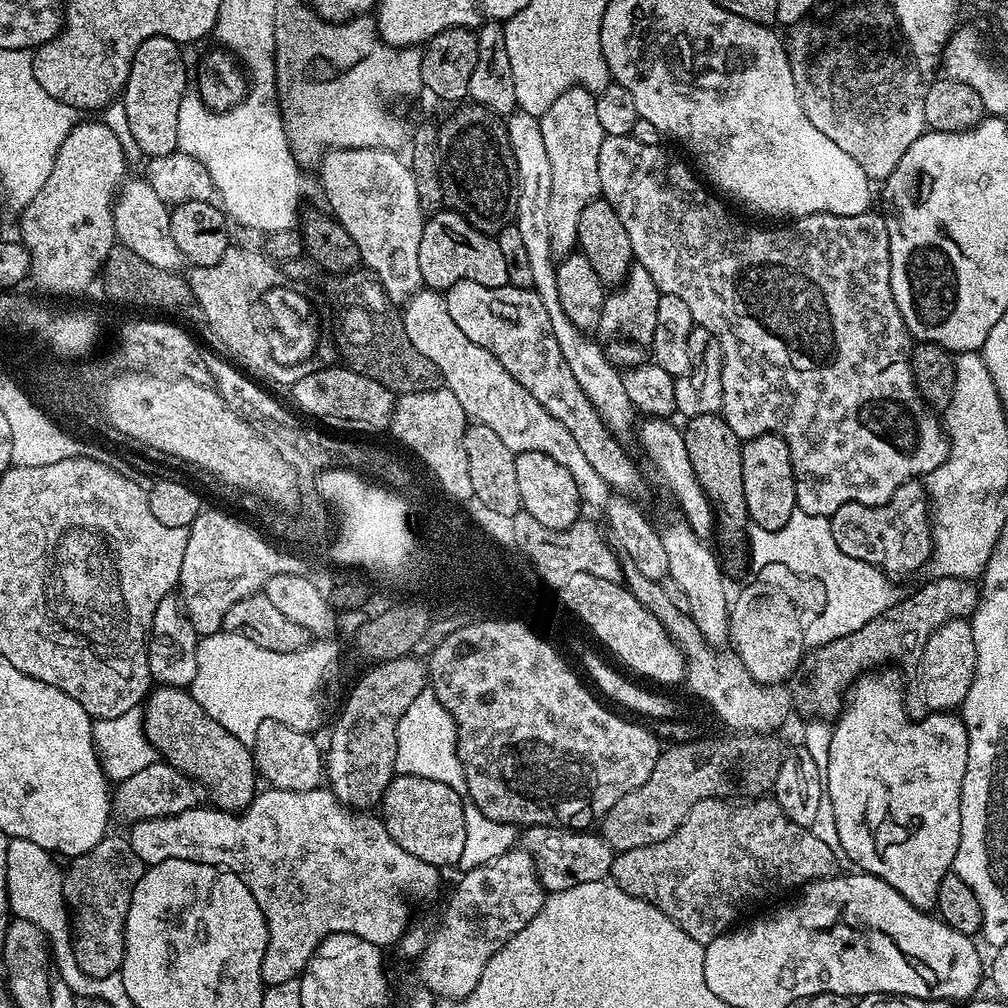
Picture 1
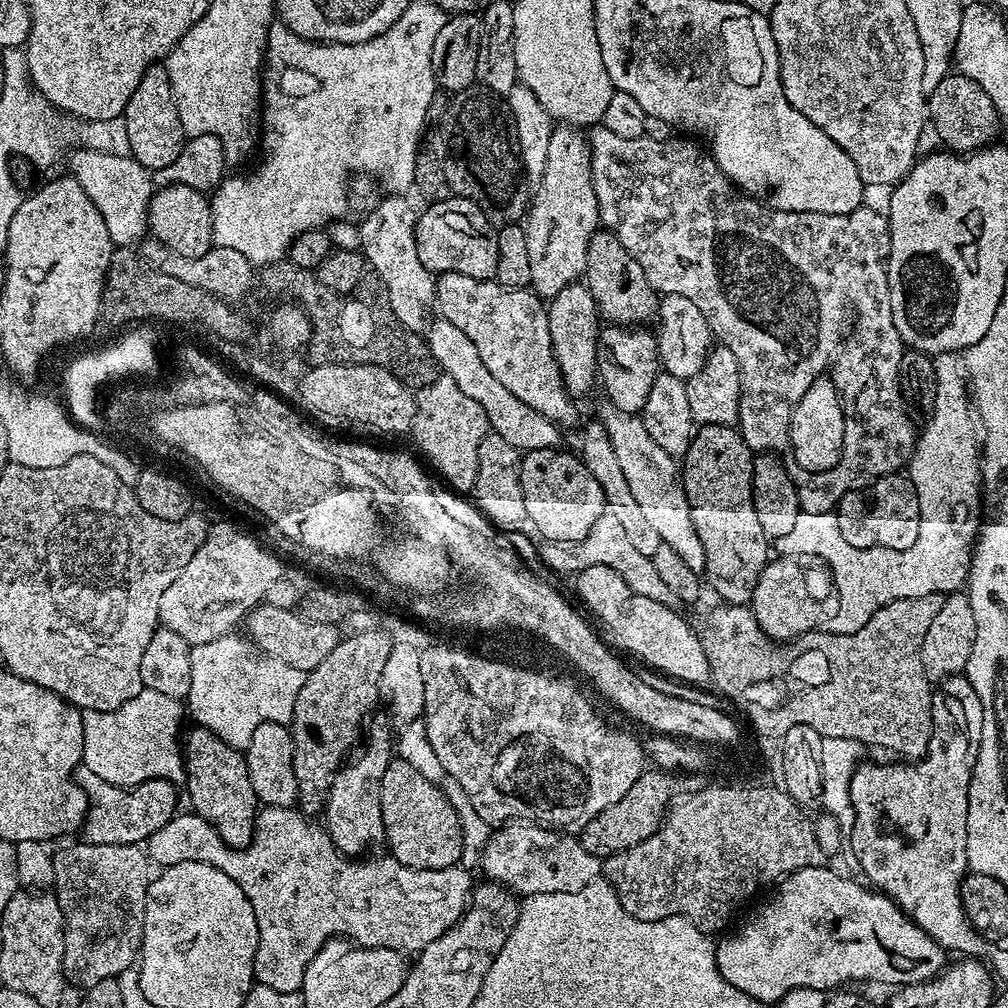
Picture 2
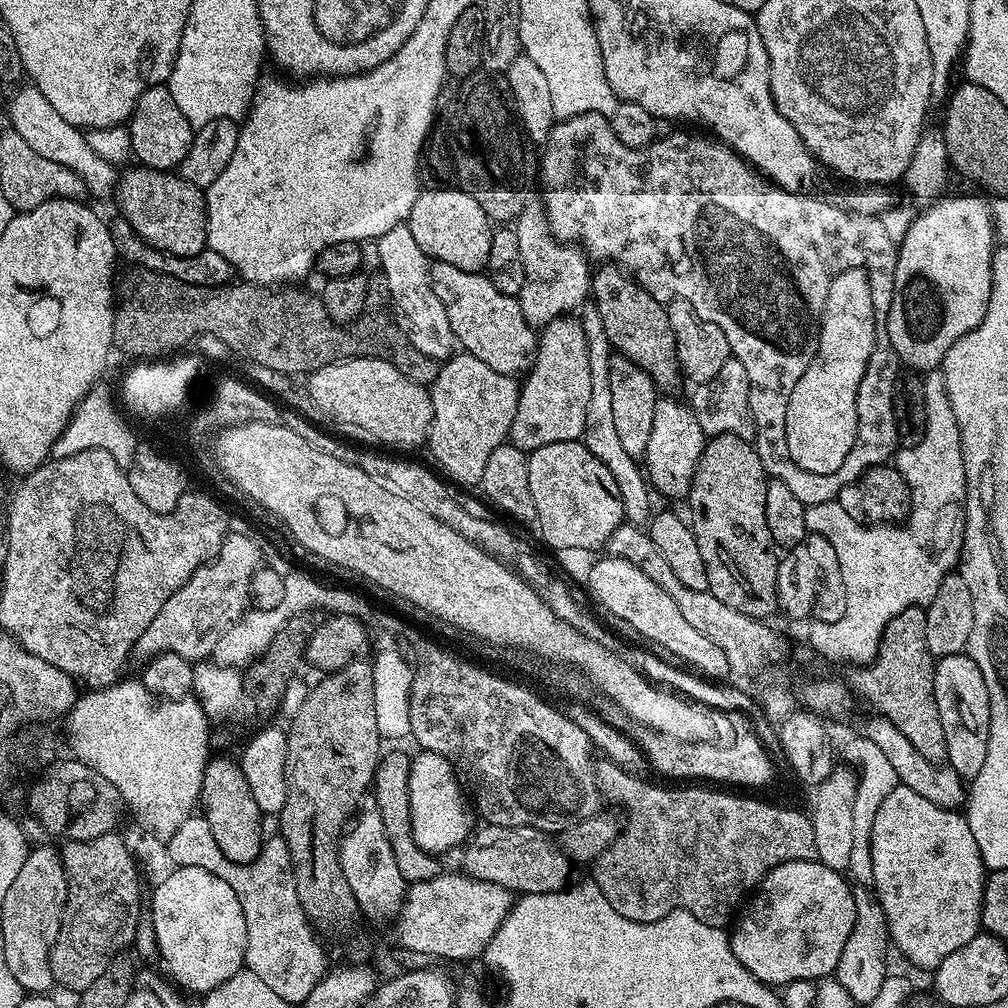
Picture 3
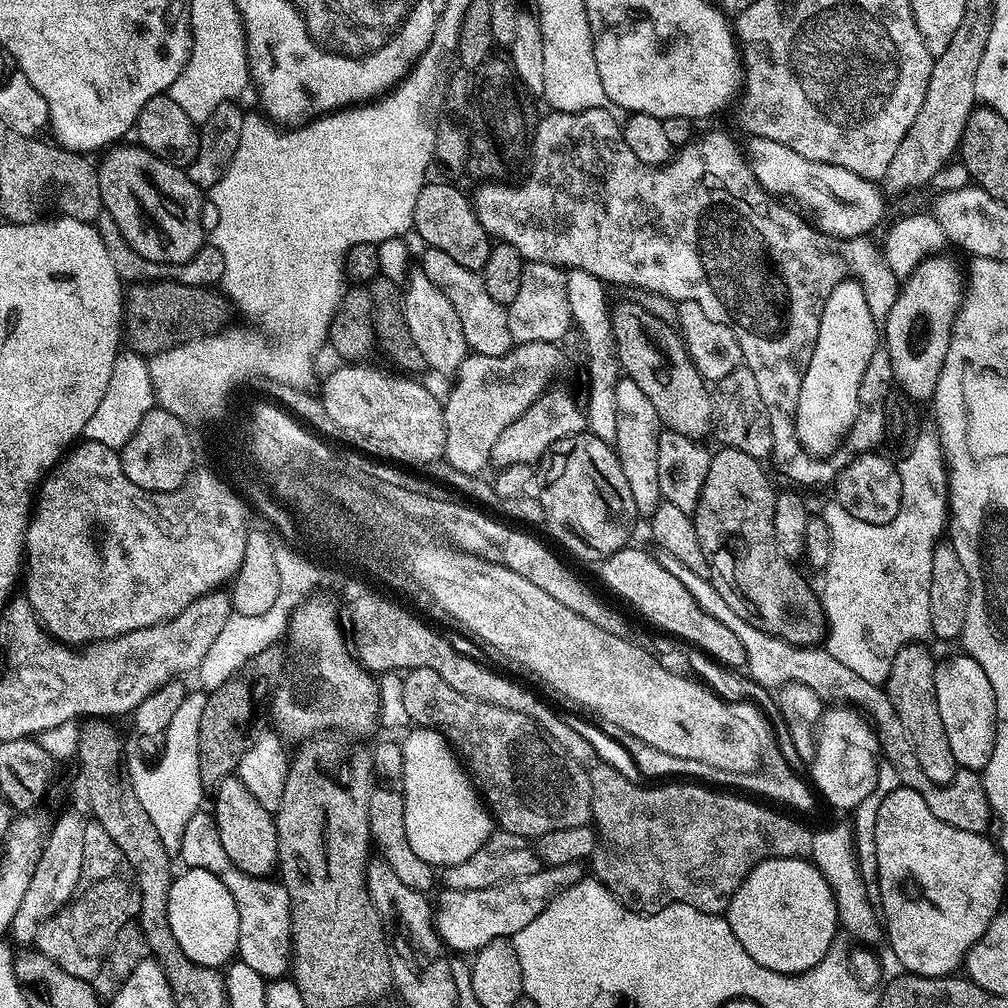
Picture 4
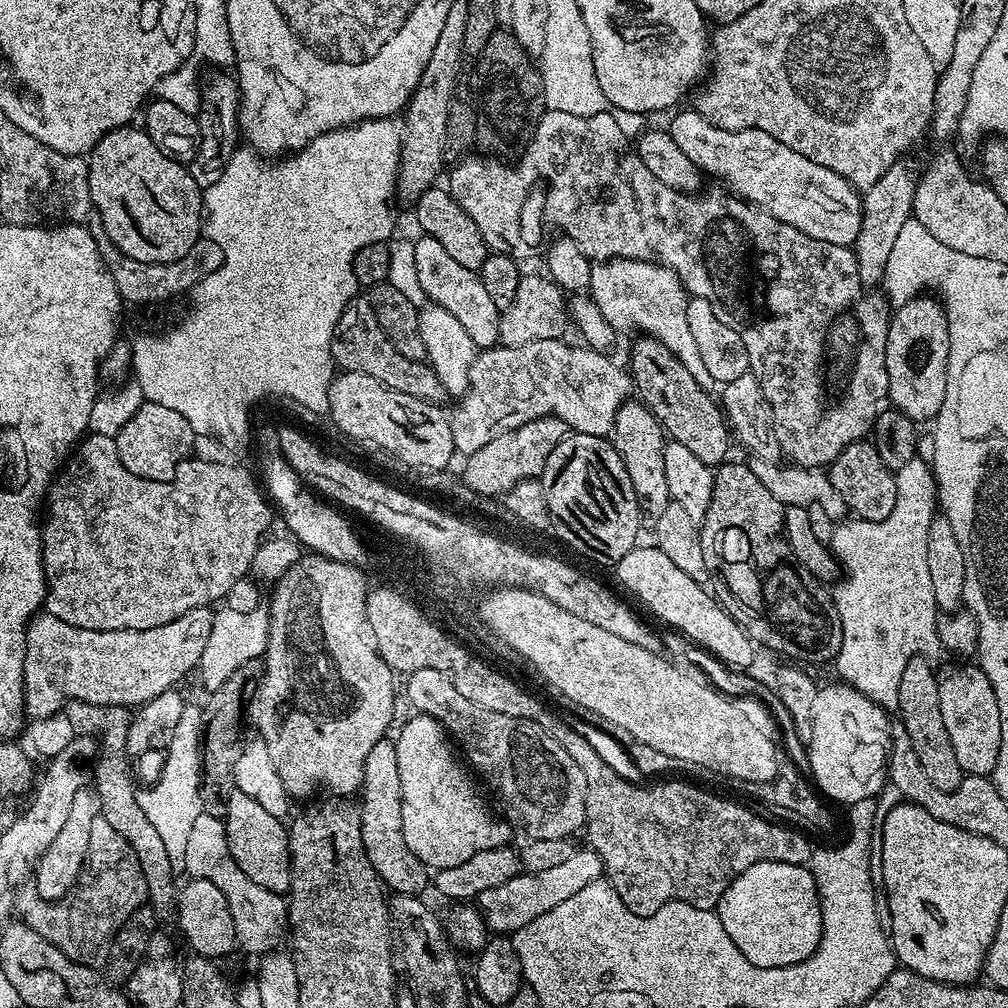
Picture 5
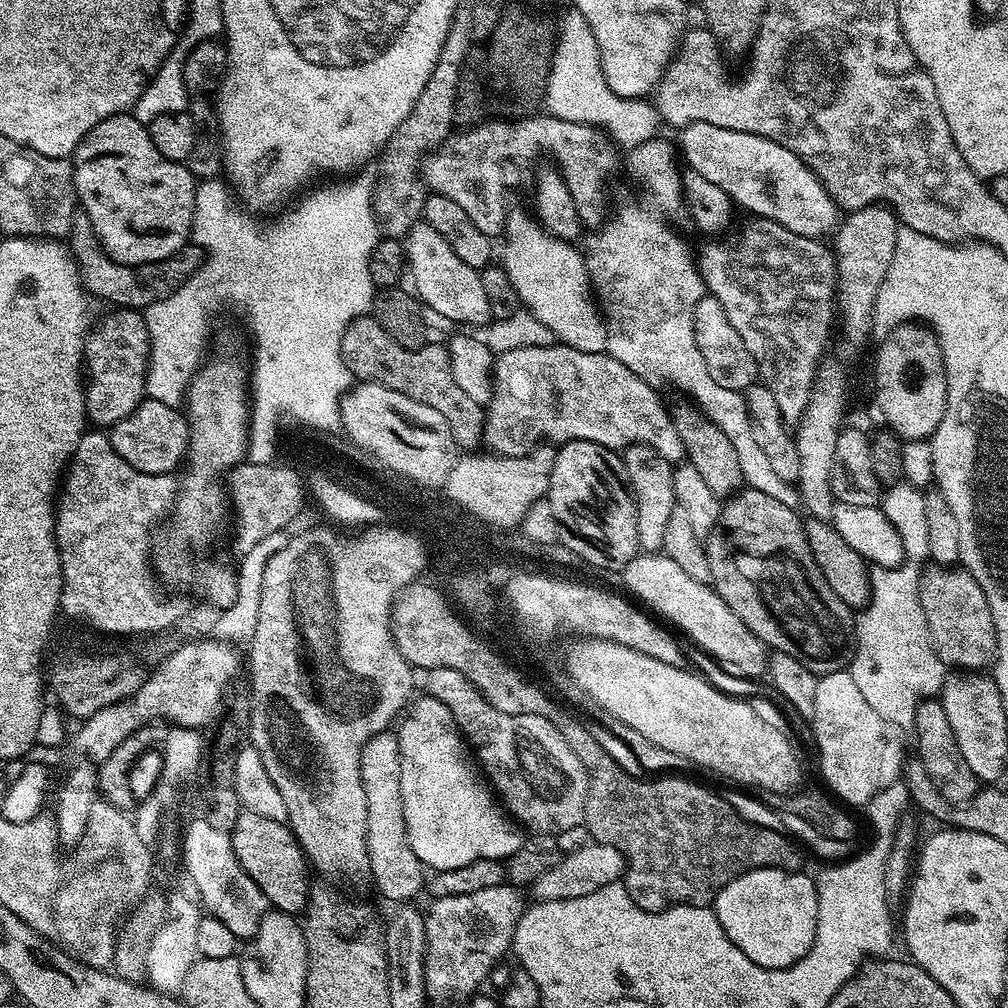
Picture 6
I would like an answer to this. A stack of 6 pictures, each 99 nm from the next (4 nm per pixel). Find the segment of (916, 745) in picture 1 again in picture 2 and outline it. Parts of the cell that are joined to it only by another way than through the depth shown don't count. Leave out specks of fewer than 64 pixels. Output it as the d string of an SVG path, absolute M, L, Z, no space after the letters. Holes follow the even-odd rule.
M961 674L959 676L951 676L949 680L942 680L939 681L938 684L938 691L933 695L932 697L932 740L930 743L928 743L928 754L927 756L917 759L915 762L900 762L904 764L867 764L867 762L861 763L859 767L856 769L856 772L852 776L852 782L850 786L850 798L852 799L852 804L854 808L854 814L856 817L854 818L854 826L850 829L850 836L852 836L852 846L850 846L850 852L856 856L857 862L861 864L862 868L862 876L865 881L873 889L879 890L884 893L885 896L889 896L889 898L892 899L892 901L897 904L901 910L907 914L907 916L910 917L910 919L916 921L916 925L922 929L926 934L930 934L930 938L934 938L934 942L938 942L938 946L942 949L944 949L945 953L952 954L952 952L960 952L956 954L963 954L965 957L968 958L976 958L981 955L980 951L983 950L984 947L986 947L986 941L983 936L980 935L979 932L975 932L974 929L972 929L972 923L968 920L968 915L964 913L964 907L962 906L962 898L960 897L960 883L964 881L964 877L966 873L969 871L968 867L968 859L966 858L966 830L962 826L956 826L956 828L924 828L924 808L926 811L929 812L932 816L941 816L942 819L948 820L951 818L951 816L956 816L956 818L963 817L967 807L968 807L968 791L970 790L970 778L972 777L972 771L974 770L974 762L978 758L978 750L980 749L980 743L982 742L982 702L978 698L978 694L974 690L974 686L970 684L968 681L967 675Z

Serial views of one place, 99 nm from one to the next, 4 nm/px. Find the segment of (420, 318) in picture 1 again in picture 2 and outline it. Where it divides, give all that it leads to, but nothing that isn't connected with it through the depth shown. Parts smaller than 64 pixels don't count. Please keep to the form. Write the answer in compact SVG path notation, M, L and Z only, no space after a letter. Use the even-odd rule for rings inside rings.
M443 318L433 319L427 329L426 339L428 349L439 362L443 375L454 378L454 382L458 382L458 386L466 394L470 394L470 398L474 398L478 406L482 406L491 431L506 438L510 446L519 448L521 453L526 453L543 448L555 448L561 443L559 441L561 429L542 414L538 414L538 410L526 406L526 402L514 398L514 394L510 394L510 390L506 390L506 386L502 386L502 382L498 382L498 378L490 374L490 370L486 370L482 358L478 358L478 350L474 350L474 342L470 342L470 338L466 338L466 334L458 330L458 326L450 326L450 322Z

